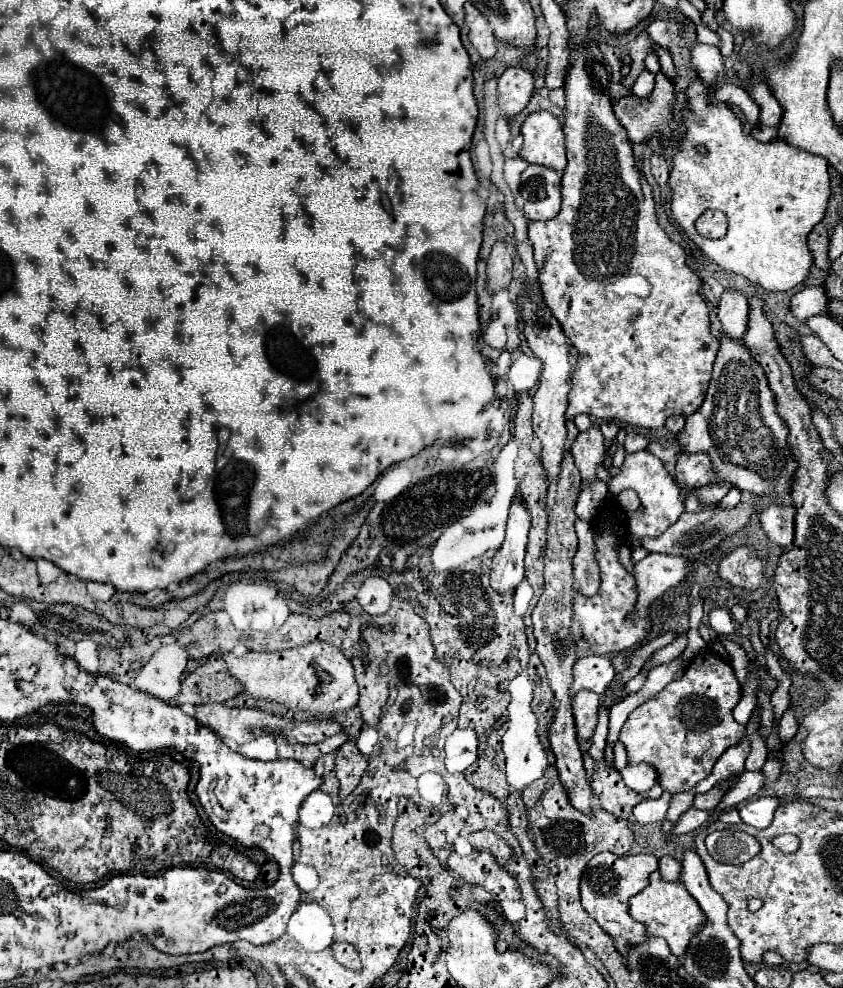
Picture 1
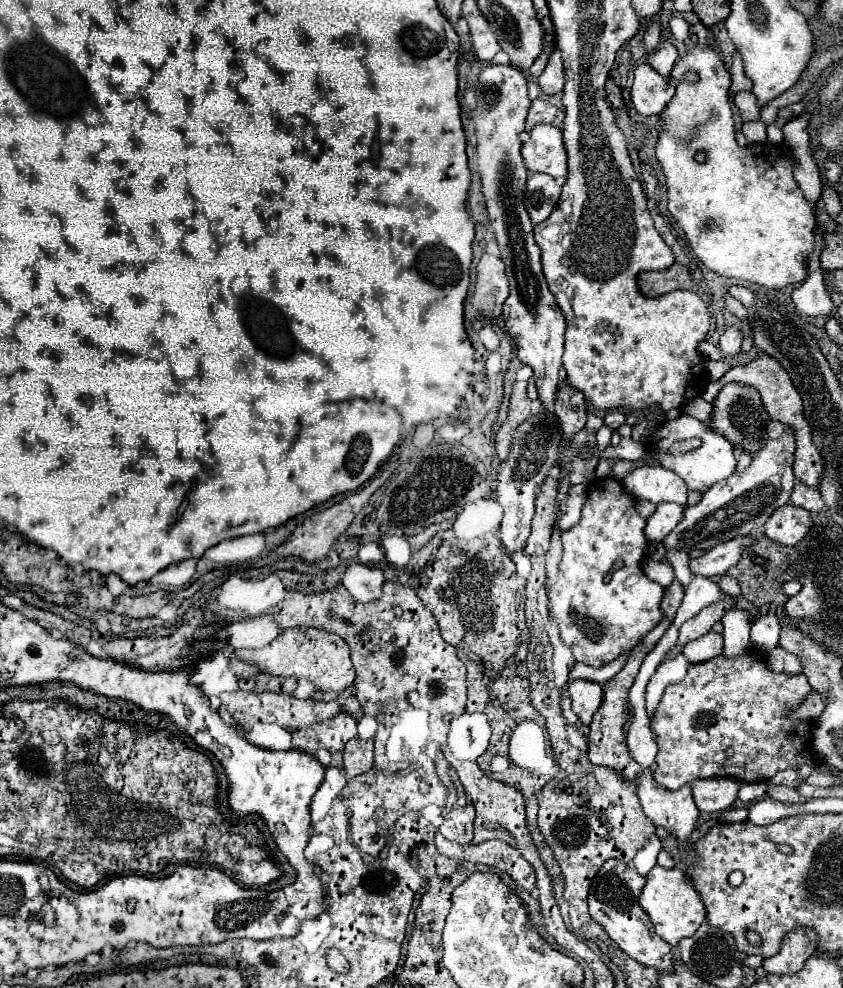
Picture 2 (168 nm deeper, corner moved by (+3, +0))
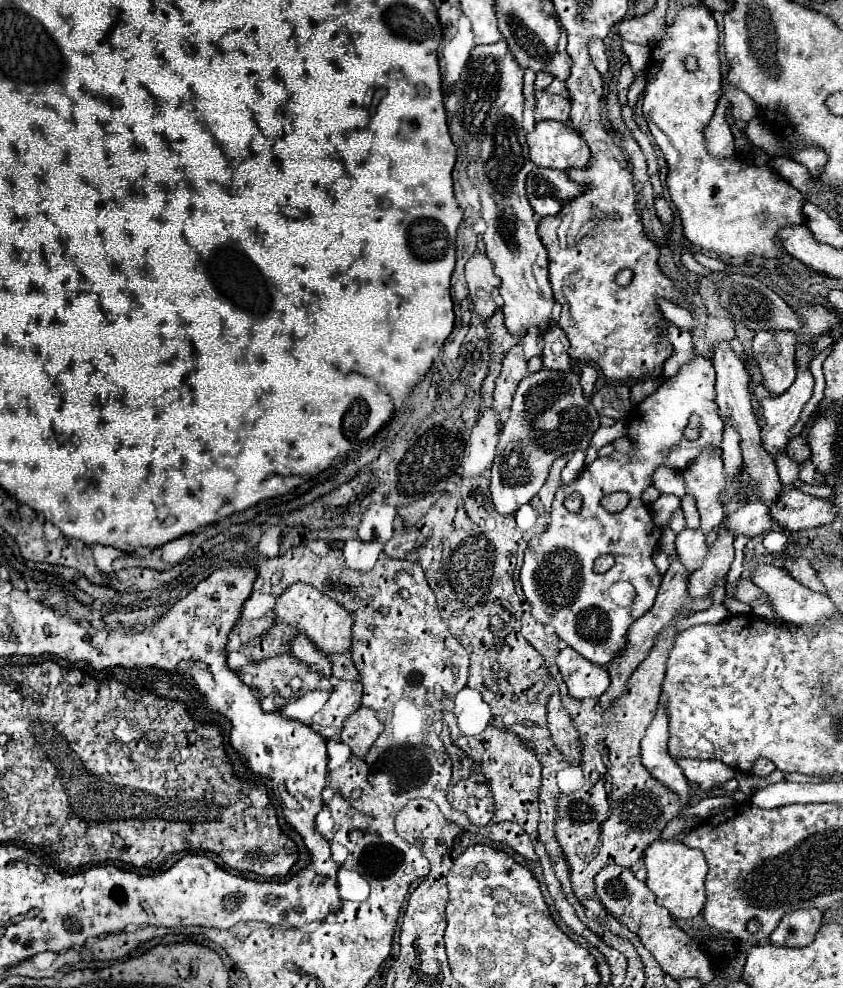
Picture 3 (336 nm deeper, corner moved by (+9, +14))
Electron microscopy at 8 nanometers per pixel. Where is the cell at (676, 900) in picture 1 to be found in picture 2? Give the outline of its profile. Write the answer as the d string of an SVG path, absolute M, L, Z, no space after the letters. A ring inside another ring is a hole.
M654 866L646 876L646 886L640 894L640 906L650 916L656 934L664 938L670 946L676 946L682 938L692 936L706 920L706 908L700 900L700 894L694 890L690 876L680 868L666 870L662 866Z

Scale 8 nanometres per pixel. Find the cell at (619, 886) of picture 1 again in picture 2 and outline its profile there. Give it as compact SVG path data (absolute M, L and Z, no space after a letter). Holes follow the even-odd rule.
M608 860L600 872L596 874L596 880L590 886L590 896L588 896L588 906L590 906L590 916L604 926L608 936L634 960L638 960L644 966L650 966L658 972L674 972L674 962L676 956L670 956L670 946L652 932L652 922L648 914L640 908L638 896L646 884L646 878L636 872L636 868L618 862L618 860Z

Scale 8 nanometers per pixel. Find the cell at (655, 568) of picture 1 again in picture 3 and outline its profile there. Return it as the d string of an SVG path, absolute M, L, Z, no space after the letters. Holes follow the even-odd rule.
M760 500L748 502L746 506L728 514L724 520L724 528L732 536L746 536L746 538L764 534L770 530L770 526L772 526L772 522L770 522L768 504L764 504Z

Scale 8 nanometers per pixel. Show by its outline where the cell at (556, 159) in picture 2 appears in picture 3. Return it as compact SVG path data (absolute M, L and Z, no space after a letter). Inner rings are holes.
M536 122L534 130L526 136L526 144L530 160L542 168L582 168L590 158L586 142L562 122Z

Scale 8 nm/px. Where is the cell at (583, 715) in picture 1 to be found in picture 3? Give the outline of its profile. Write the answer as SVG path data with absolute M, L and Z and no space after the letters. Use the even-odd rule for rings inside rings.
M566 648L558 654L556 664L566 682L566 688L572 698L598 698L610 684L608 672L600 664L592 664L586 658L578 656L574 650Z

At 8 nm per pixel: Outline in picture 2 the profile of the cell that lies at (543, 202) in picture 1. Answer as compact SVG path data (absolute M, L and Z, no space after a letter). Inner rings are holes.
M530 174L526 184L526 210L534 224L544 222L560 200L562 186L548 174Z

